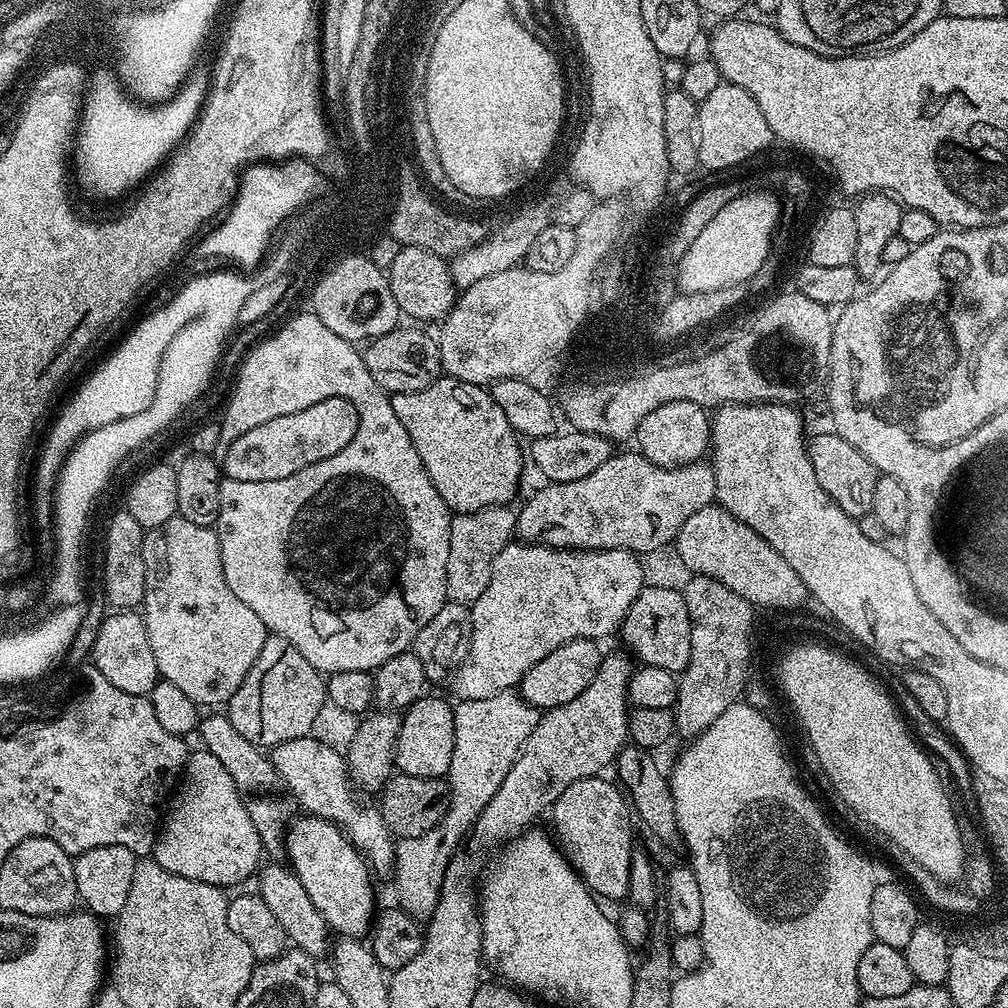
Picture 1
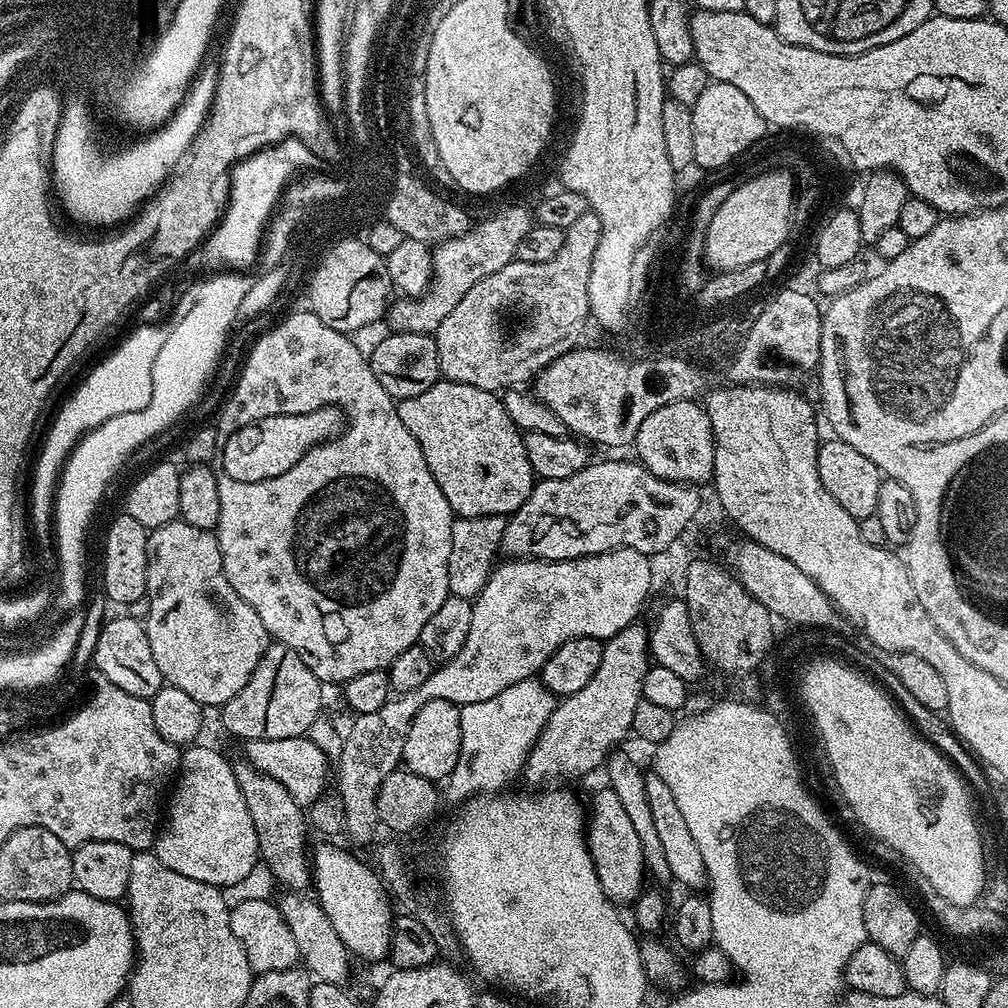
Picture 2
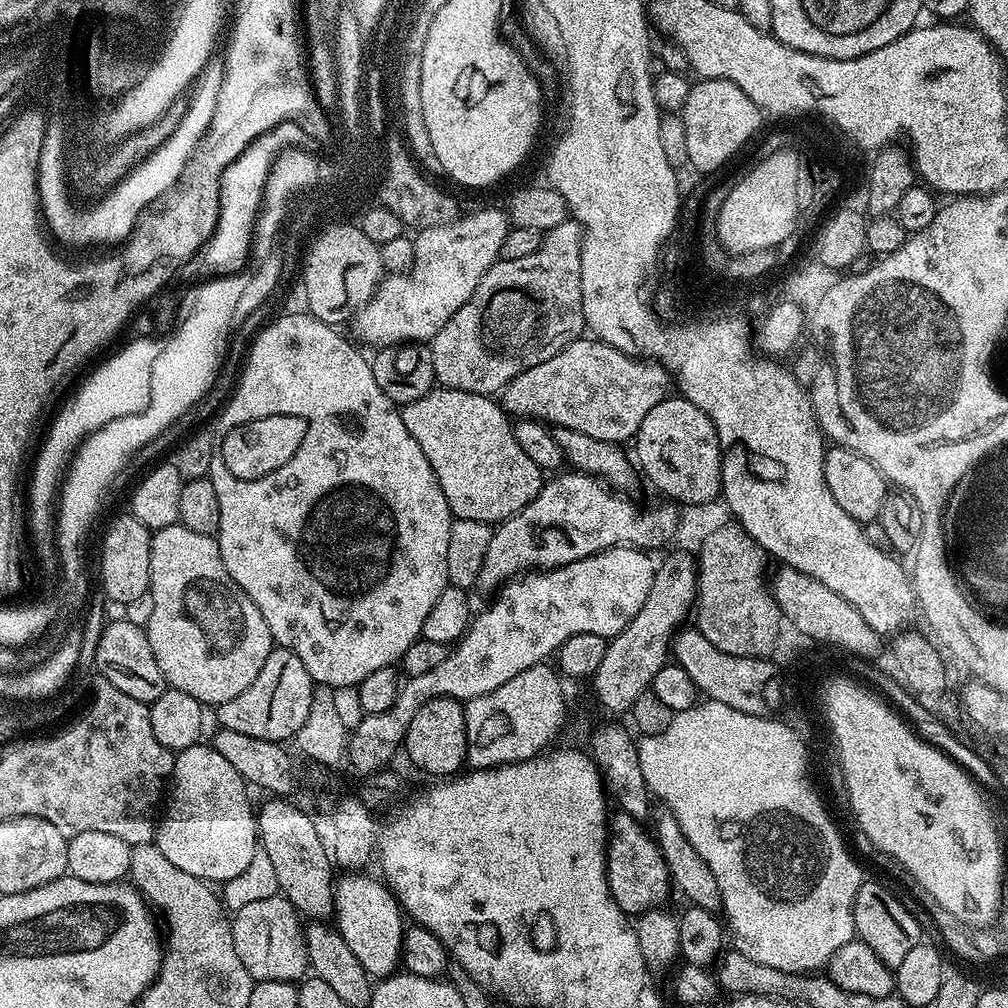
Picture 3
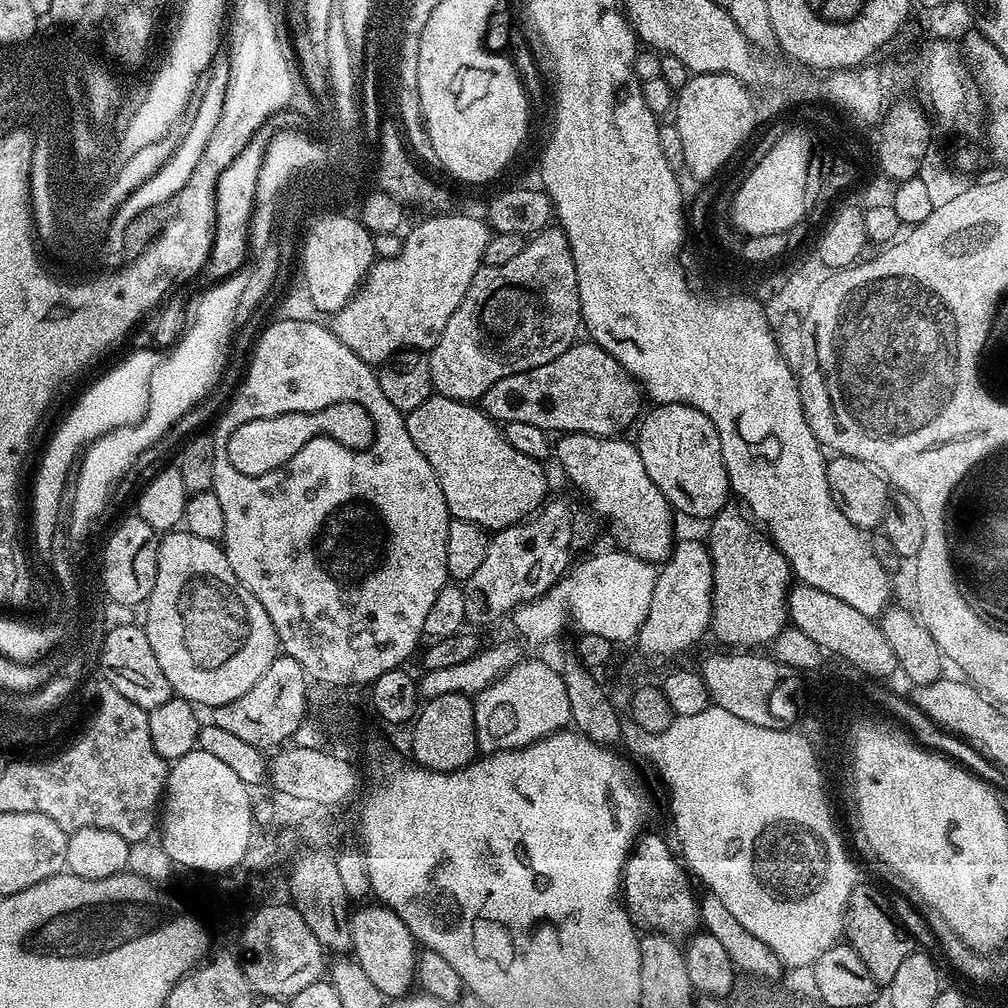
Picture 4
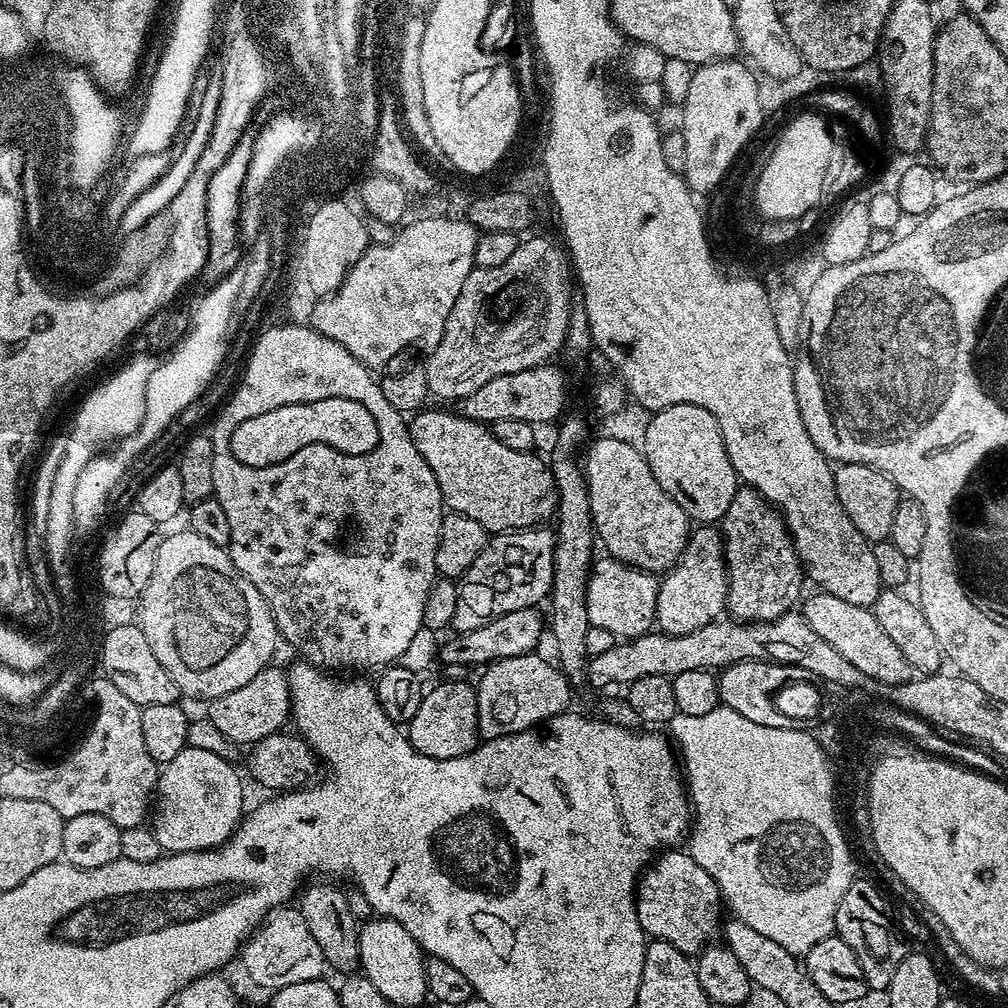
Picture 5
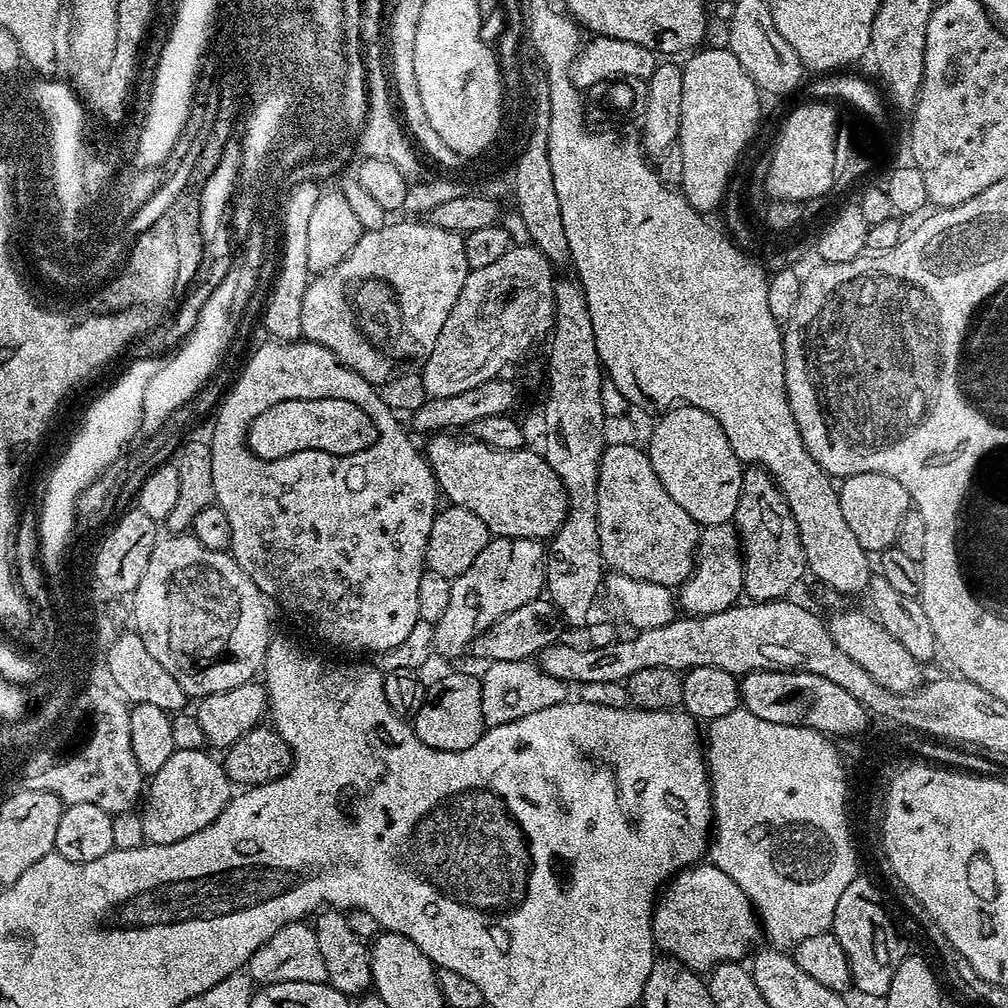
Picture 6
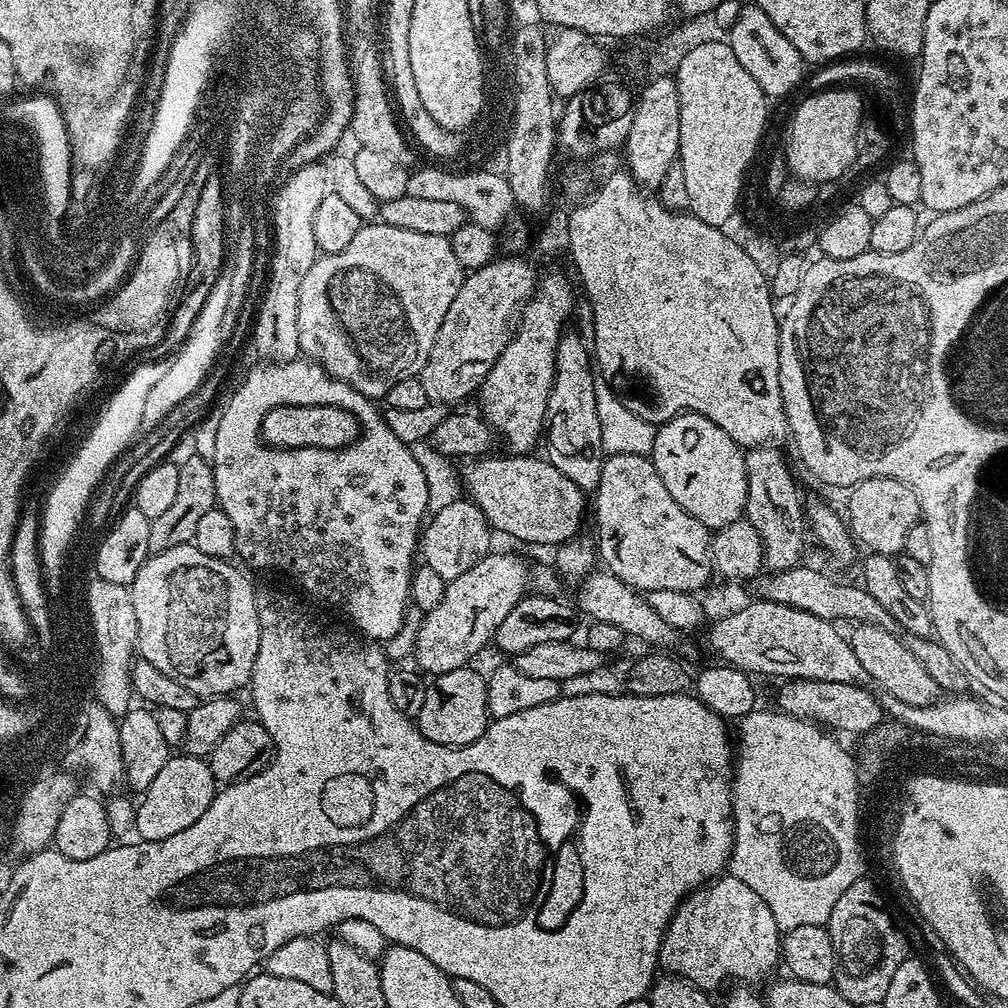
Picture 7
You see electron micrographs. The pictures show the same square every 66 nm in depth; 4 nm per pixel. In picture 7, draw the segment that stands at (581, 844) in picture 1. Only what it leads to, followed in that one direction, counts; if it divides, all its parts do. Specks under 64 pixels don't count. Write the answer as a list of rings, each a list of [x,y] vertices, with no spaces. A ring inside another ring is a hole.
[[[721,874],[681,900],[664,931],[659,967],[712,994],[719,984],[767,981],[781,960],[782,933],[770,906],[746,882]]]

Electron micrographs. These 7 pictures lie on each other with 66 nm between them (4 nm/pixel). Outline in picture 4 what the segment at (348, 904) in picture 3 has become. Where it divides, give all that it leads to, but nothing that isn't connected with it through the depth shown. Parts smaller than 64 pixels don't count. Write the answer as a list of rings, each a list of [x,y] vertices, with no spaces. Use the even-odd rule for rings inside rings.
[[[368,902],[365,908],[351,913],[352,946],[351,955],[366,970],[370,982],[378,986],[385,998],[395,998],[409,991],[416,979],[416,957],[418,941],[412,937],[406,922],[394,914],[394,910],[379,902]]]

